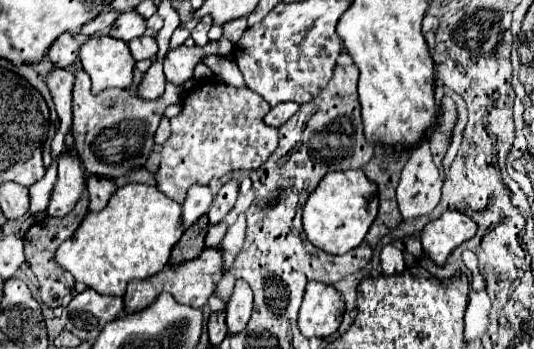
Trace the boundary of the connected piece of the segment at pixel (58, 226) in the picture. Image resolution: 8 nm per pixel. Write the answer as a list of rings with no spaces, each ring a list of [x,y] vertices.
[[[88,195],[80,197],[80,201],[76,203],[76,207],[62,219],[52,219],[52,217],[44,217],[40,221],[36,221],[28,233],[24,235],[24,253],[26,253],[26,261],[30,265],[30,269],[34,271],[34,275],[38,277],[38,283],[40,283],[40,297],[42,301],[48,305],[48,307],[60,307],[62,305],[62,299],[66,295],[70,295],[74,291],[74,277],[60,269],[56,263],[54,263],[54,253],[56,249],[60,247],[62,241],[66,241],[68,237],[72,237],[72,233],[78,229],[78,225],[82,223],[84,215],[88,213]]]

